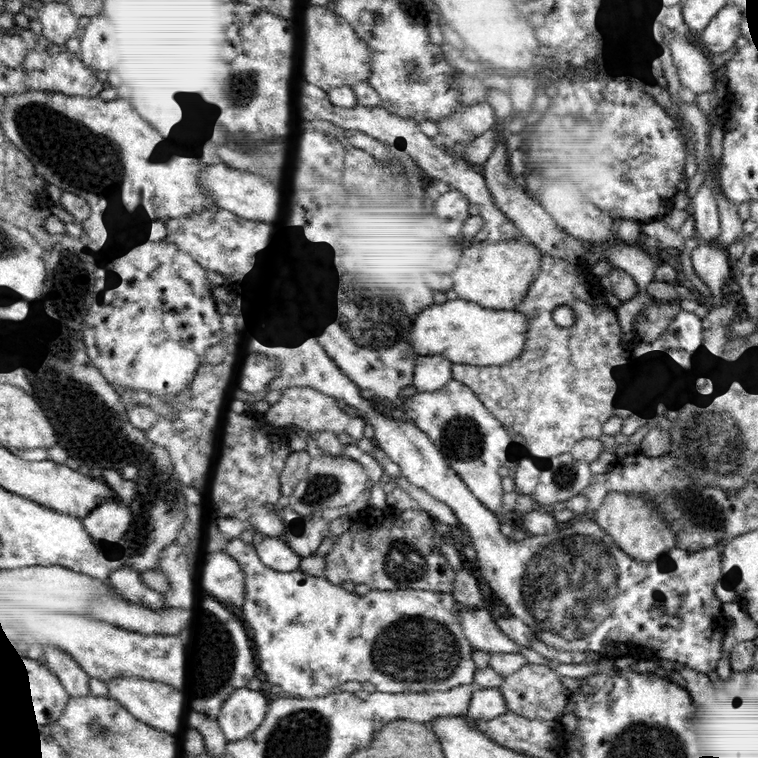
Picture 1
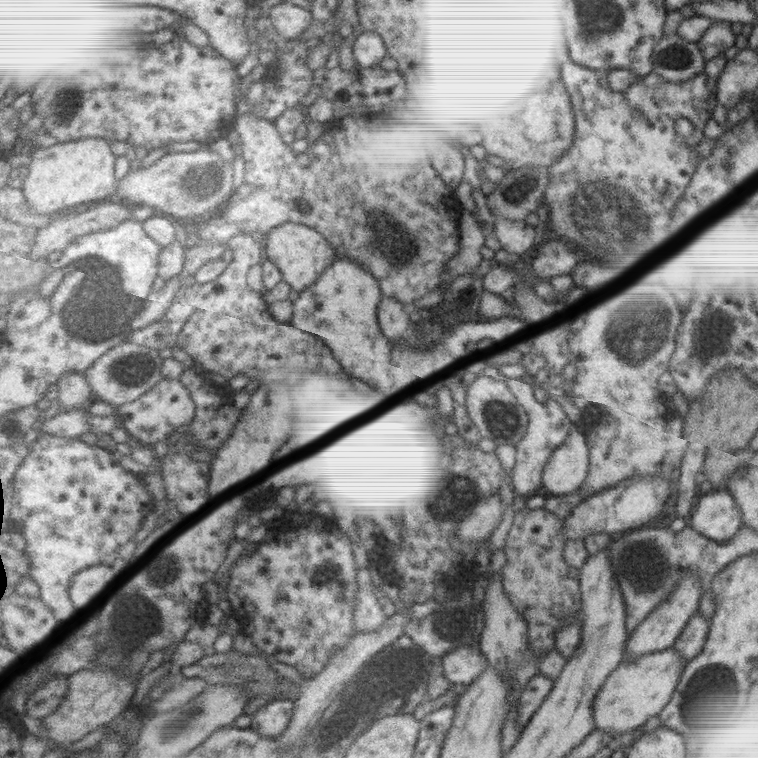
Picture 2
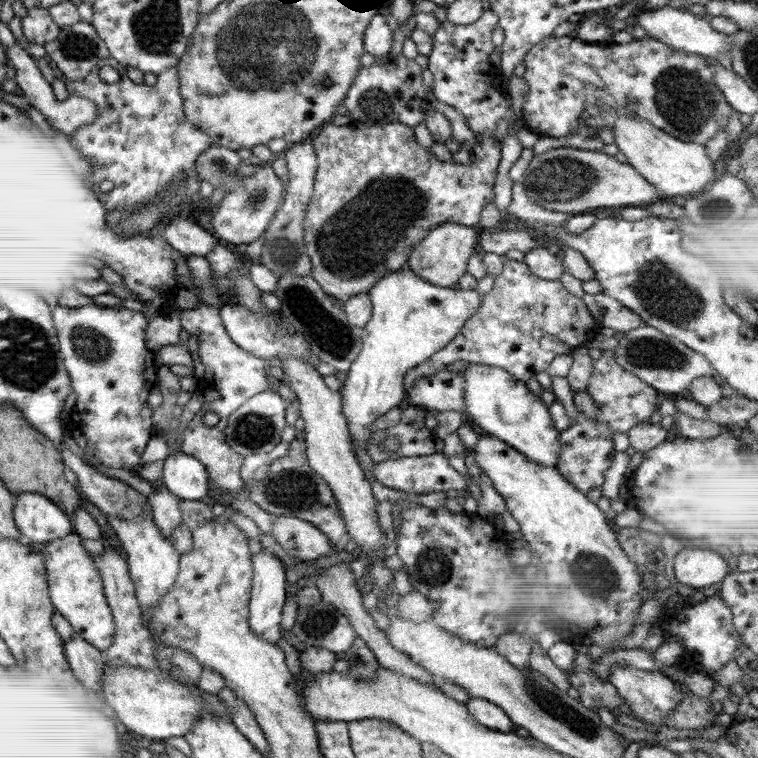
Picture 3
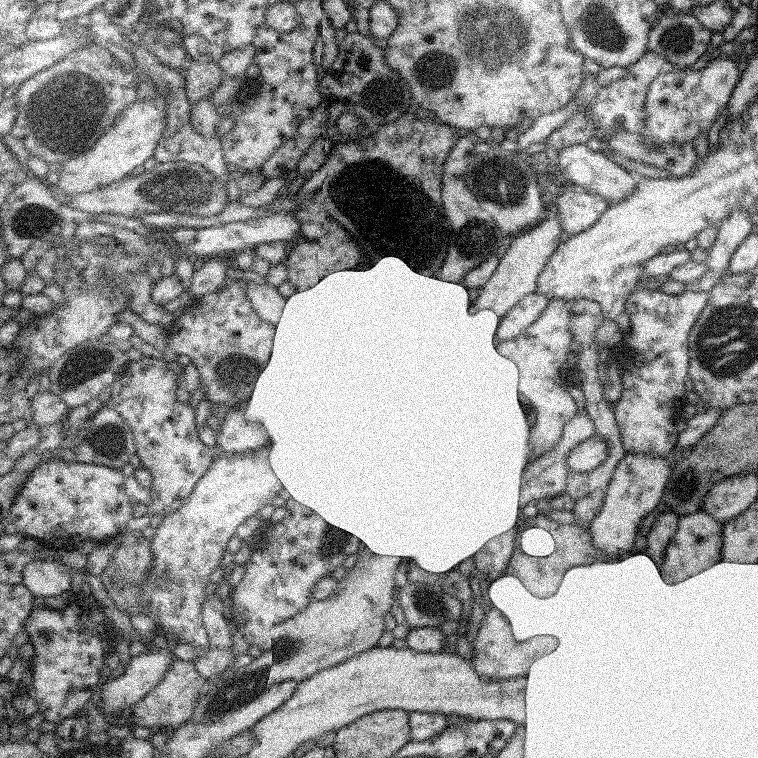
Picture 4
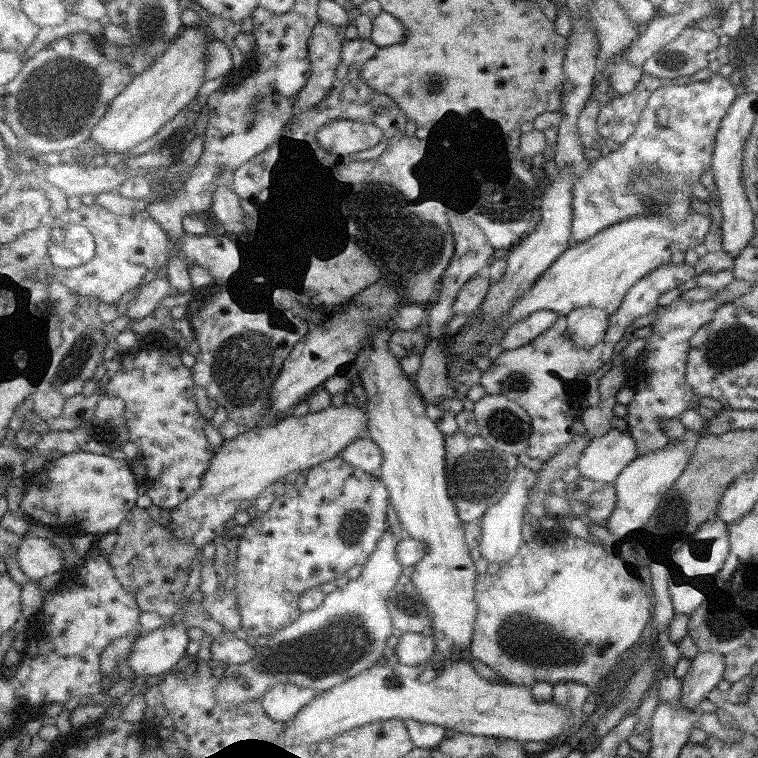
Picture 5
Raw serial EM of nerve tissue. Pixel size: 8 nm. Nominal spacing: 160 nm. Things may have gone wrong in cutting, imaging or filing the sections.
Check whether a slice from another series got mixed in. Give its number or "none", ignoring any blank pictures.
none

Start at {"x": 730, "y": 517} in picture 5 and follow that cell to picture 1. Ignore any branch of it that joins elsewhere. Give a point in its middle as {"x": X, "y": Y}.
{"x": 241, "y": 712}

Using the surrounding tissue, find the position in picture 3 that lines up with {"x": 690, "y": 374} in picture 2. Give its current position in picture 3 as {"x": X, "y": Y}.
{"x": 44, "y": 393}

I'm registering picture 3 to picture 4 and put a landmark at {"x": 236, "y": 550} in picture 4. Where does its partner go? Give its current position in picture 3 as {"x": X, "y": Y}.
{"x": 520, "y": 537}

